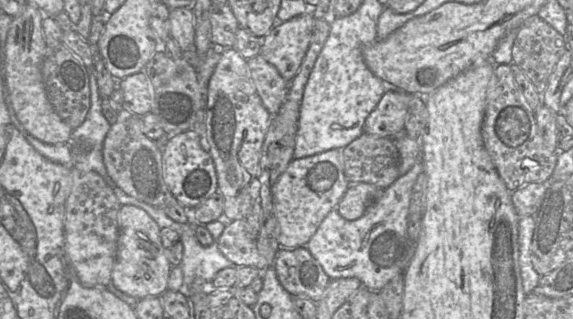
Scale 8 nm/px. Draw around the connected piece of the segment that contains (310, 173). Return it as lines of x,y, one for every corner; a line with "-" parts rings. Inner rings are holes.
341,149
293,159
273,188
273,206
282,249
305,247
327,214
340,202
350,182
344,173

